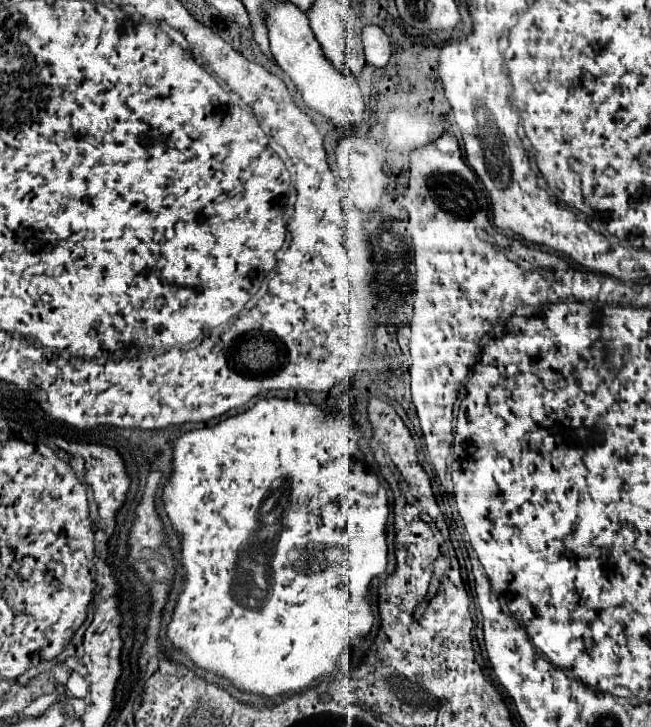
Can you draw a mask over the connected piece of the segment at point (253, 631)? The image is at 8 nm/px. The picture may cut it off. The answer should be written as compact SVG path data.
M260 399L252 409L228 417L214 427L202 427L184 433L174 445L174 473L164 487L166 513L174 529L182 535L182 559L180 565L186 571L184 591L174 609L174 619L168 625L170 641L186 653L198 667L210 669L232 681L234 687L264 697L278 697L284 693L300 693L314 685L324 675L334 675L340 667L346 645L358 645L360 637L370 633L372 613L366 601L368 587L378 573L386 571L388 547L386 547L386 519L388 499L378 477L370 473L364 463L364 455L358 449L358 427L344 417L332 415L316 405L302 405L286 399Z

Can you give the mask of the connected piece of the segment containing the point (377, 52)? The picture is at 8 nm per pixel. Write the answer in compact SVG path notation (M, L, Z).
M366 25L362 29L360 39L364 45L366 61L376 67L386 67L386 63L390 61L390 55L392 55L390 39L386 37L386 33L378 25Z

